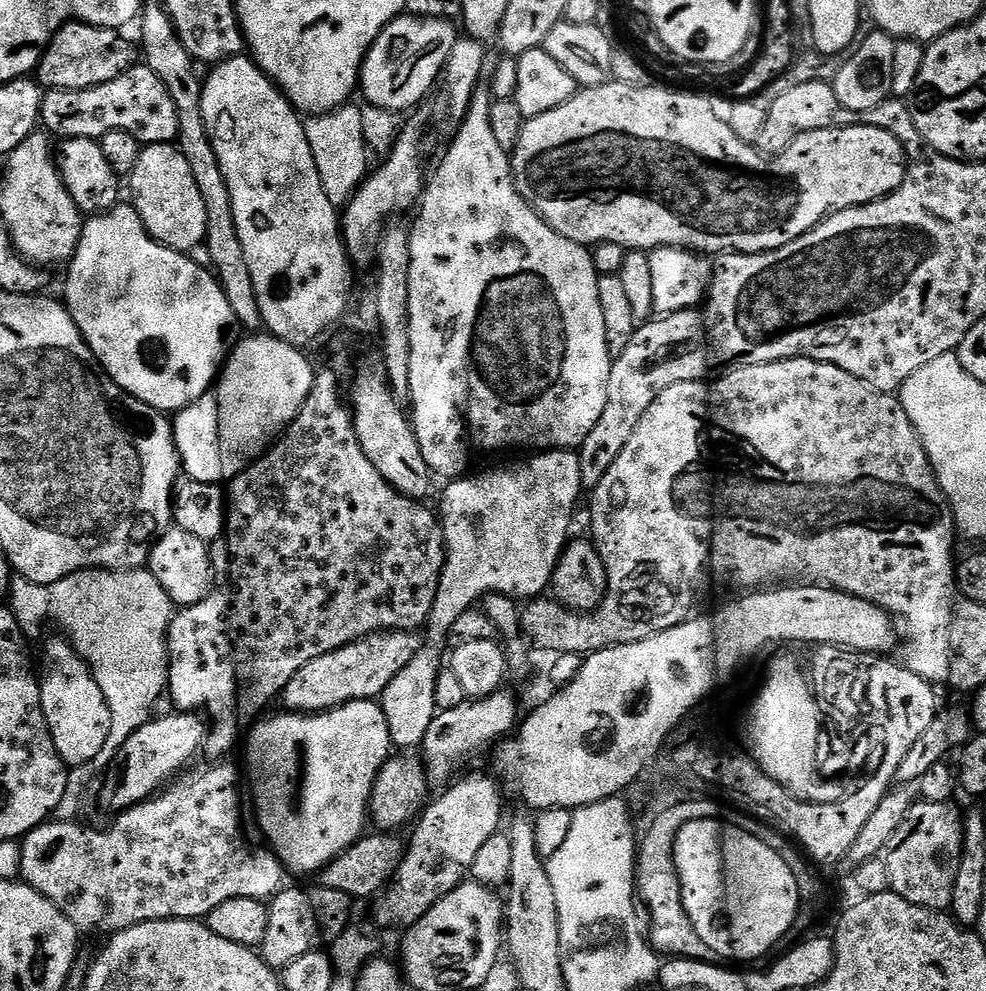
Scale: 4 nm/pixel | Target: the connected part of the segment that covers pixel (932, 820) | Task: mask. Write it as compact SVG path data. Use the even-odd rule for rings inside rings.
M916 802L906 814L902 826L894 830L882 858L890 870L891 891L897 892L906 902L914 902L936 912L951 909L954 882L964 849L964 818L961 809L949 802Z

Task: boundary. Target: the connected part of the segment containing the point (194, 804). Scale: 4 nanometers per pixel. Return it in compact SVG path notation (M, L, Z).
M228 762L208 763L212 764L185 771L175 783L165 787L162 794L119 813L109 832L83 828L77 822L62 819L57 819L56 824L38 825L23 837L20 847L23 883L63 906L64 913L84 934L99 928L115 934L147 920L200 920L227 899L250 898L264 902L275 896L285 887L286 869L264 839L254 815L253 801L249 793L248 796L244 793L239 770L232 764L224 764Z

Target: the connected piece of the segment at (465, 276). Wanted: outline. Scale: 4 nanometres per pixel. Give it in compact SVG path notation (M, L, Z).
M481 86L474 90L474 98L470 98L470 110L462 122L462 126L457 130L455 136L451 137L448 153L440 160L440 165L436 168L436 173L427 177L424 185L424 194L418 201L420 213L416 216L416 221L410 224L410 419L412 426L416 430L418 446L422 446L422 458L426 458L426 466L437 477L448 476L447 478L460 478L469 471L468 467L472 464L472 459L479 452L500 452L503 448L532 448L528 450L579 450L582 442L590 438L590 430L598 426L598 418L602 418L602 410L606 410L606 394L608 393L608 383L610 382L610 370L614 357L606 346L606 318L602 315L602 301L598 298L598 282L600 273L596 271L592 261L591 251L585 245L574 242L562 234L554 231L536 211L531 208L518 194L515 182L512 181L512 161L510 153L502 150L498 146L498 141L494 139L494 133L490 127L490 106L493 102L491 87Z

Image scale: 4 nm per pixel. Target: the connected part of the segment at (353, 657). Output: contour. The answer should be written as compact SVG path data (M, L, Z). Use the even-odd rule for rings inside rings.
M412 630L373 632L364 640L355 640L338 650L330 650L330 654L322 654L322 658L314 658L314 662L306 662L284 688L283 707L290 712L311 714L328 712L351 700L376 700L399 672L410 666L414 654L418 654L422 640L416 636L419 635Z

